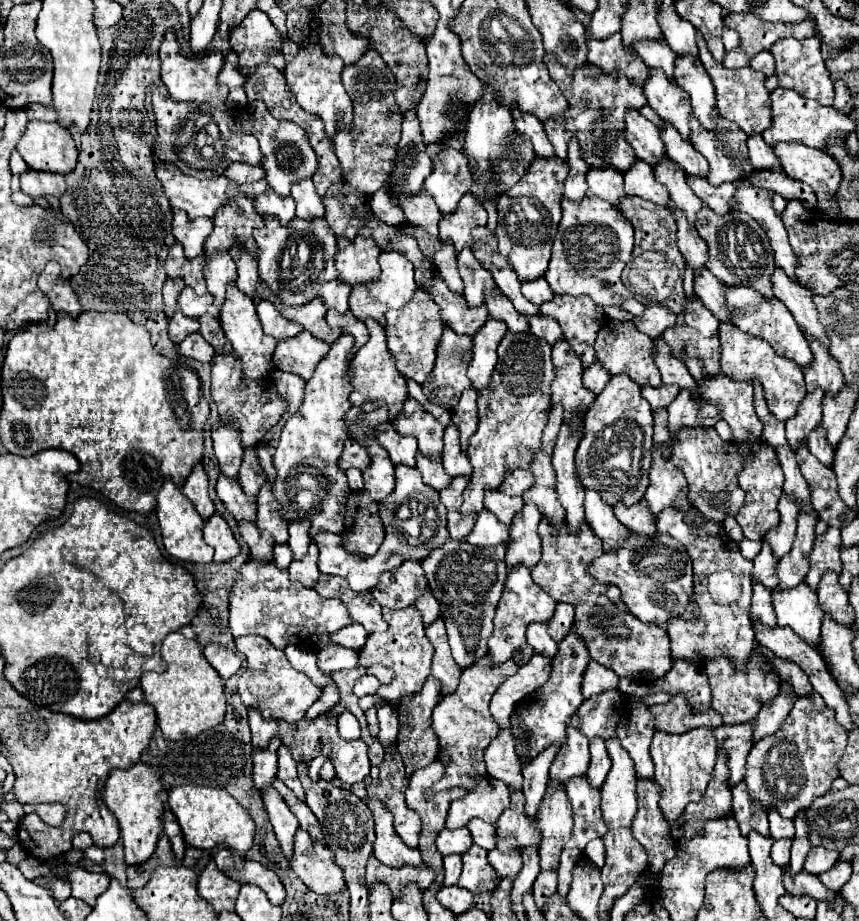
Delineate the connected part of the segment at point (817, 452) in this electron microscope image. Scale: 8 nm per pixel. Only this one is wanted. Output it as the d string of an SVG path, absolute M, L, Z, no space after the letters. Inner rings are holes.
M815 428L811 434L809 434L809 440L807 440L807 448L809 452L827 468L831 468L833 464L833 456L835 456L835 450L829 448L829 442L825 440L825 432L823 428Z

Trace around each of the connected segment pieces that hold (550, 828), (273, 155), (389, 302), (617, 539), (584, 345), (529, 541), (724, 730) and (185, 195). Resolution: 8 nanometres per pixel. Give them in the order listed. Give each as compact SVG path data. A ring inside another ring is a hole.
M547 788L545 800L537 814L537 828L541 832L539 842L539 856L541 856L541 870L557 870L559 854L565 842L571 836L573 818L571 818L571 804L567 800L565 790L561 788Z
M257 102L255 106L247 106L243 114L243 128L249 134L255 134L263 152L263 162L261 168L265 170L265 180L269 186L281 196L287 198L291 192L291 186L295 182L307 180L315 174L317 170L317 158L315 152L305 136L305 130L293 122L281 122L271 116L271 112L265 108L263 102Z
M383 252L379 256L379 266L381 266L379 282L371 284L371 286L353 288L351 296L349 296L349 306L351 306L353 316L357 316L357 320L365 322L367 318L373 318L381 326L385 326L385 312L389 308L401 308L403 304L407 304L413 298L413 294L417 290L417 284L413 280L413 264L397 252Z
M587 490L585 494L585 520L601 538L605 552L615 552L629 536L629 530L613 516L613 508L607 506L595 490Z
M555 296L551 302L541 304L541 314L559 322L565 340L579 356L583 368L595 362L595 338L605 324L603 306L595 304L589 296Z
M525 504L517 520L513 520L509 530L509 546L507 546L507 570L523 564L533 570L541 558L541 538L537 536L537 524L541 522L541 512L533 504Z
M753 722L713 728L713 736L717 740L719 750L725 752L725 756L729 756L729 772L731 772L729 786L735 786L743 780L745 758L753 746L751 732L753 732Z
M159 164L157 176L163 184L163 192L169 198L173 208L181 208L187 216L213 218L219 208L229 204L229 178L217 176L211 180L197 180L193 176L185 176L173 164Z

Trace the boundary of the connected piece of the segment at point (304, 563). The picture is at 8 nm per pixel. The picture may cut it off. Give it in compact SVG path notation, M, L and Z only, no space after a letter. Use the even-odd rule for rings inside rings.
M311 542L309 544L309 552L305 554L303 560L293 560L289 566L289 578L301 582L303 586L315 586L317 578L319 578L319 570L317 570L317 546Z

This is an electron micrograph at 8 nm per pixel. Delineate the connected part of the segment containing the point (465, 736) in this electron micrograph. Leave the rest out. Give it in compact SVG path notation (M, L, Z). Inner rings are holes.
M485 656L479 662L475 662L471 668L463 670L461 682L451 696L445 696L439 700L439 704L433 710L431 728L437 734L439 744L443 744L437 760L445 766L445 774L433 788L425 792L427 798L433 798L437 792L445 792L449 788L463 788L471 792L477 786L477 780L483 780L487 776L485 762L483 762L483 750L499 734L499 726L489 712L489 700L495 694L495 690L505 682L505 678L517 672L517 668L519 666L513 660L493 668L489 664L489 658Z

